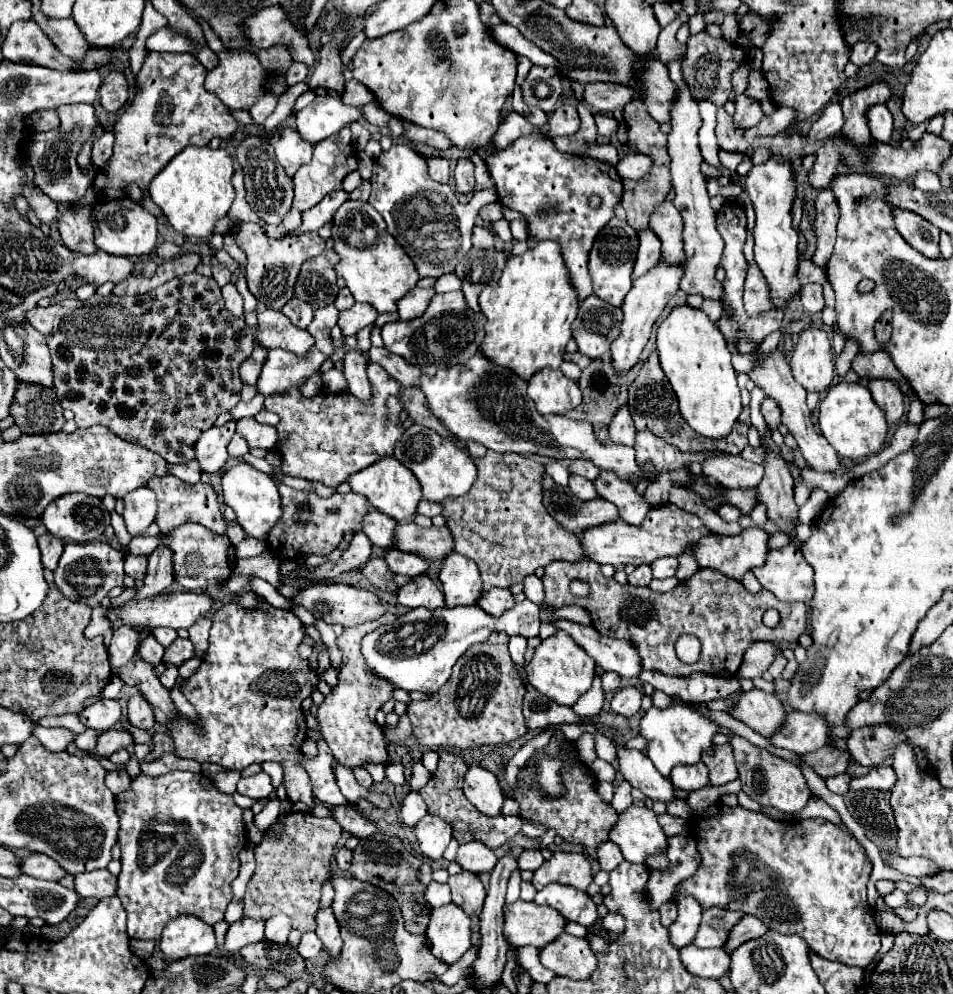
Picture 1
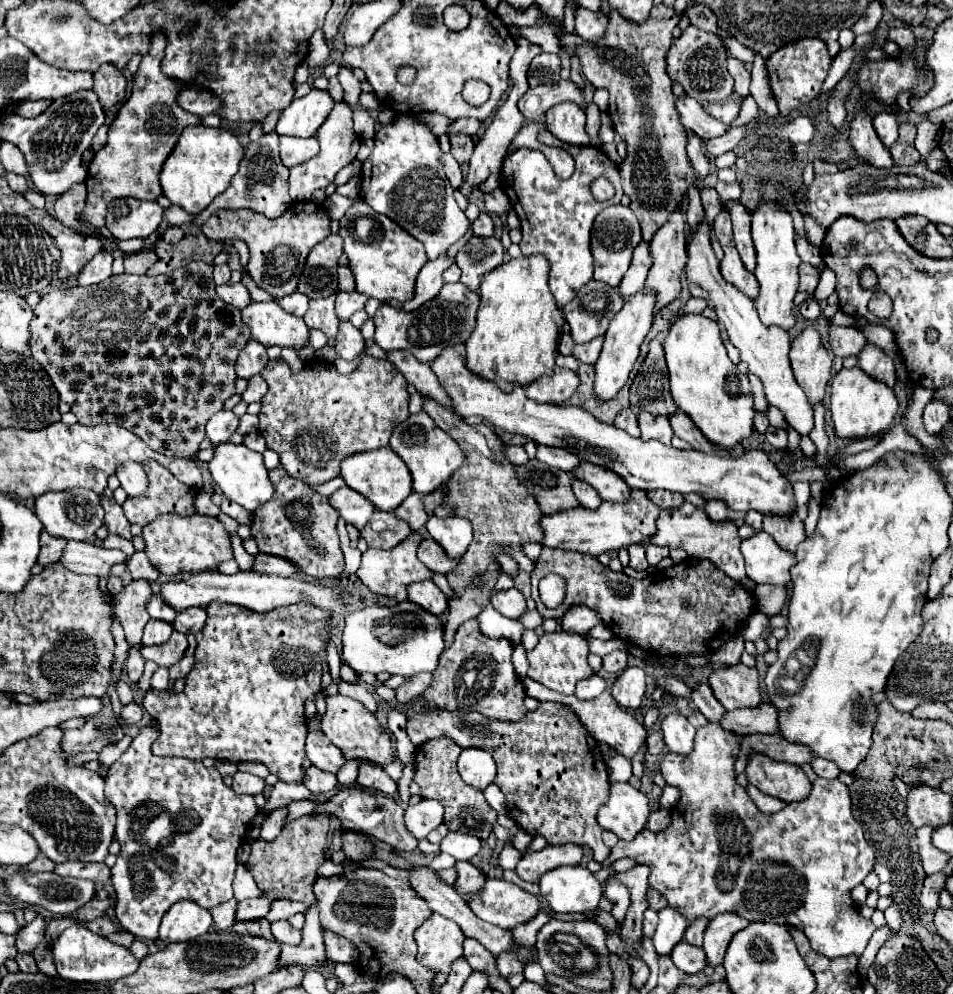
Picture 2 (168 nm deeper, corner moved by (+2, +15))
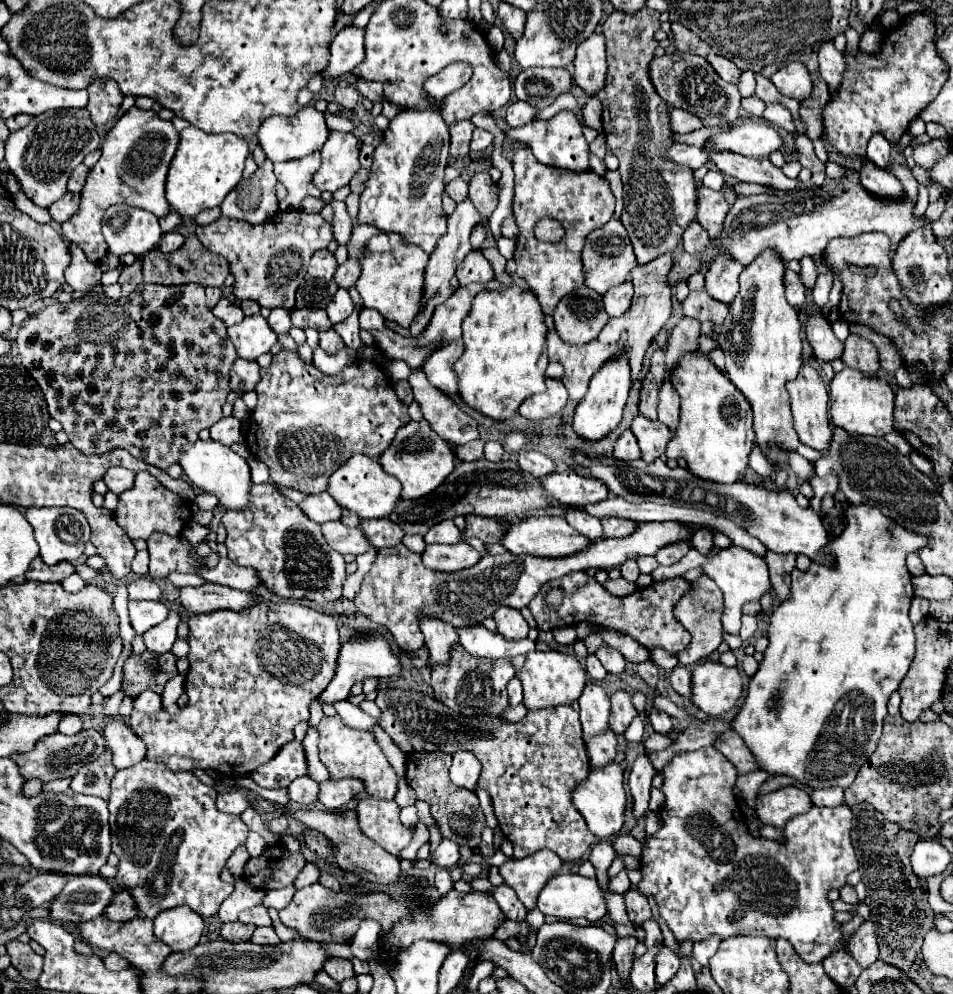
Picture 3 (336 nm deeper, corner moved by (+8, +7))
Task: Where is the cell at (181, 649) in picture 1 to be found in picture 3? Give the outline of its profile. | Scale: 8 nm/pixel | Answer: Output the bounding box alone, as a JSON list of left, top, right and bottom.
[124,654,178,696]

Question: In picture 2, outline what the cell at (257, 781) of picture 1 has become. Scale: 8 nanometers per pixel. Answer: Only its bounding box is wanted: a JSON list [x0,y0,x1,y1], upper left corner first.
[232,772,264,796]

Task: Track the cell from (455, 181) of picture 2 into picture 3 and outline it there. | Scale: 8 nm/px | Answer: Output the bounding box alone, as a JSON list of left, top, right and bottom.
[446,178,468,202]

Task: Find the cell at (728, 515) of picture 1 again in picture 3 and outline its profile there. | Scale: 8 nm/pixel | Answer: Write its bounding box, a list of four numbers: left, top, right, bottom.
[692,528,714,554]

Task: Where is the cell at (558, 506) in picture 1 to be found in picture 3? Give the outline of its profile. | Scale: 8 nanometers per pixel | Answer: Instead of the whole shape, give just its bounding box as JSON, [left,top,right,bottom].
[388,458,552,536]

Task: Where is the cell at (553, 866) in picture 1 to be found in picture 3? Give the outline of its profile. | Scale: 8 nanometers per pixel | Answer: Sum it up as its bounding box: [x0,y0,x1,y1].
[500,850,562,908]

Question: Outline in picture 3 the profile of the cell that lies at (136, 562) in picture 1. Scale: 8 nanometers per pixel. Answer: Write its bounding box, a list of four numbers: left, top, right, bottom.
[128,578,162,600]

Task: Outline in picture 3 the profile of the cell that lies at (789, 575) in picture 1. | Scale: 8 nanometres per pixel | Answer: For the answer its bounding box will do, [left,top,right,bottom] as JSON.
[652,546,772,636]

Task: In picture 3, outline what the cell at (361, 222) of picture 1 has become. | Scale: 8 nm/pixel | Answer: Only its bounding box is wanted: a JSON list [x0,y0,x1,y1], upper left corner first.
[346,224,428,328]

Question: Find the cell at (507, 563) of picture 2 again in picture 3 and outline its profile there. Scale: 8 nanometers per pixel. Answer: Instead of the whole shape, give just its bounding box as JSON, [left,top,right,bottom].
[422,542,480,572]

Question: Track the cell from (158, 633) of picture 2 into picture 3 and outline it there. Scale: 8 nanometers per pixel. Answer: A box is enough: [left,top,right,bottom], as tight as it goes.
[142,612,180,652]

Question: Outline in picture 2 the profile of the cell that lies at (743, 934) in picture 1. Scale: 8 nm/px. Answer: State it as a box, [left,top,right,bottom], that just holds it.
[702,912,750,966]

